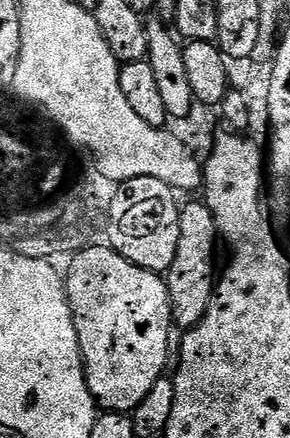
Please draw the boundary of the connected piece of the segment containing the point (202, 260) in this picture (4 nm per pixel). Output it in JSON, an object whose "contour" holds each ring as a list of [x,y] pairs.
{"contour":[[[202,200],[183,203],[180,206],[178,252],[174,252],[174,264],[170,264],[166,272],[168,295],[172,305],[172,321],[181,331],[192,329],[206,316],[206,308],[210,308],[212,289],[216,287],[214,271],[217,266],[216,221],[210,208]]]}

